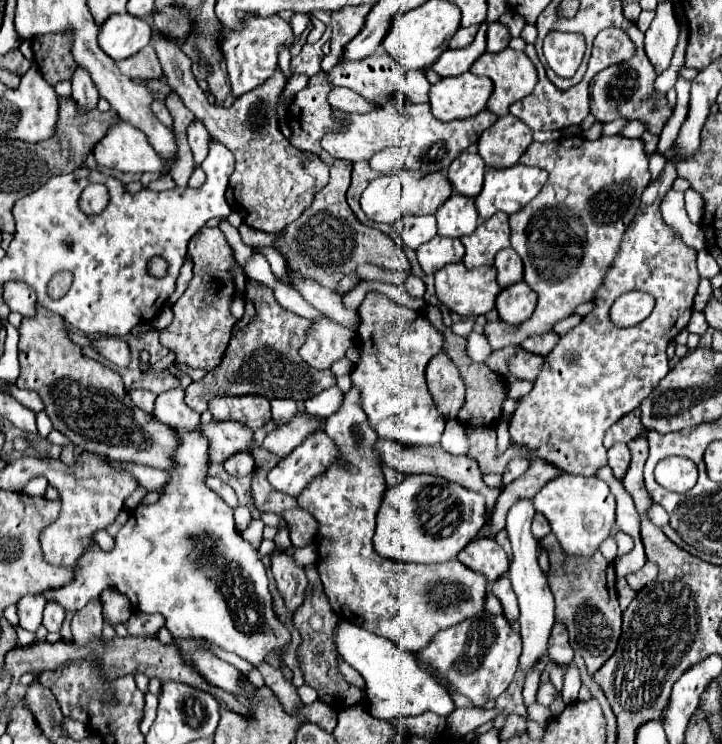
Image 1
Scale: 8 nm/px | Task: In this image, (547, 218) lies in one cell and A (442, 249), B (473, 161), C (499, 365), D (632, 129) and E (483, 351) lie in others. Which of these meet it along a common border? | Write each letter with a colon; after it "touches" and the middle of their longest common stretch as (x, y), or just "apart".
A: apart
B: apart
C: touches (505, 346)
D: touches (627, 137)
E: touches (487, 342)

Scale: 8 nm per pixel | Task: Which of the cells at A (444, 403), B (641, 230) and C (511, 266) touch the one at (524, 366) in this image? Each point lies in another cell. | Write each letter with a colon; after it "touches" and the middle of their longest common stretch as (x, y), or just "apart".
A: apart
B: touches (539, 370)
C: apart

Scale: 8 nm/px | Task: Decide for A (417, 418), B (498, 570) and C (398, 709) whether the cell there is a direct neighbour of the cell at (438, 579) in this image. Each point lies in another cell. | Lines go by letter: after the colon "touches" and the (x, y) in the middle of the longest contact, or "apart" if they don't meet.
A: touches (364, 411)
B: touches (473, 571)
C: touches (377, 635)

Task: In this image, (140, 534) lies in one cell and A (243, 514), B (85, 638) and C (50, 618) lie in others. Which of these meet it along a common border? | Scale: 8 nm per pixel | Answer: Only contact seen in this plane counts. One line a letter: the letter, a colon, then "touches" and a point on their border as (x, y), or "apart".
A: touches (234, 521)
B: touches (85, 605)
C: touches (57, 604)

